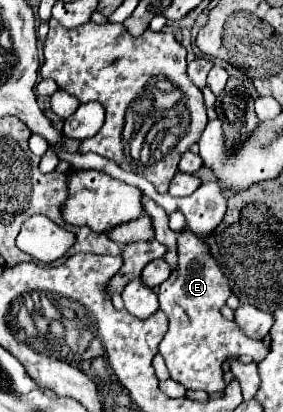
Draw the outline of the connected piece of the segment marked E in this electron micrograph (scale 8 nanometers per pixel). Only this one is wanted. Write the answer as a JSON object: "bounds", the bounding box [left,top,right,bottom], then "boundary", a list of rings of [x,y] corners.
{"bounds":[159,231,267,393],"boundary":[[[185,231],[179,235],[179,269],[161,285],[159,291],[159,305],[161,311],[169,319],[169,329],[159,345],[159,353],[163,355],[167,369],[171,373],[171,379],[179,381],[187,389],[201,389],[207,393],[217,393],[225,389],[225,381],[221,365],[227,357],[227,353],[241,353],[237,355],[251,355],[253,359],[263,359],[267,355],[267,349],[261,341],[245,337],[233,321],[225,321],[219,313],[219,309],[225,305],[225,299],[229,297],[229,281],[219,271],[217,261],[211,257],[209,247],[203,239],[193,235],[191,231]]]}

